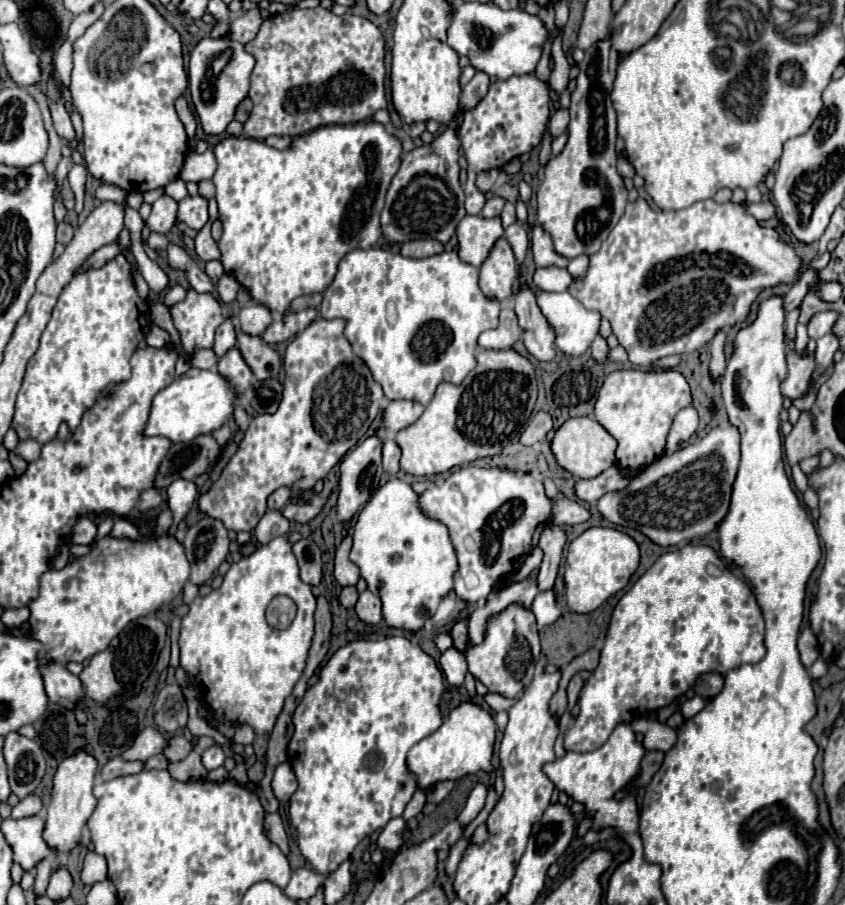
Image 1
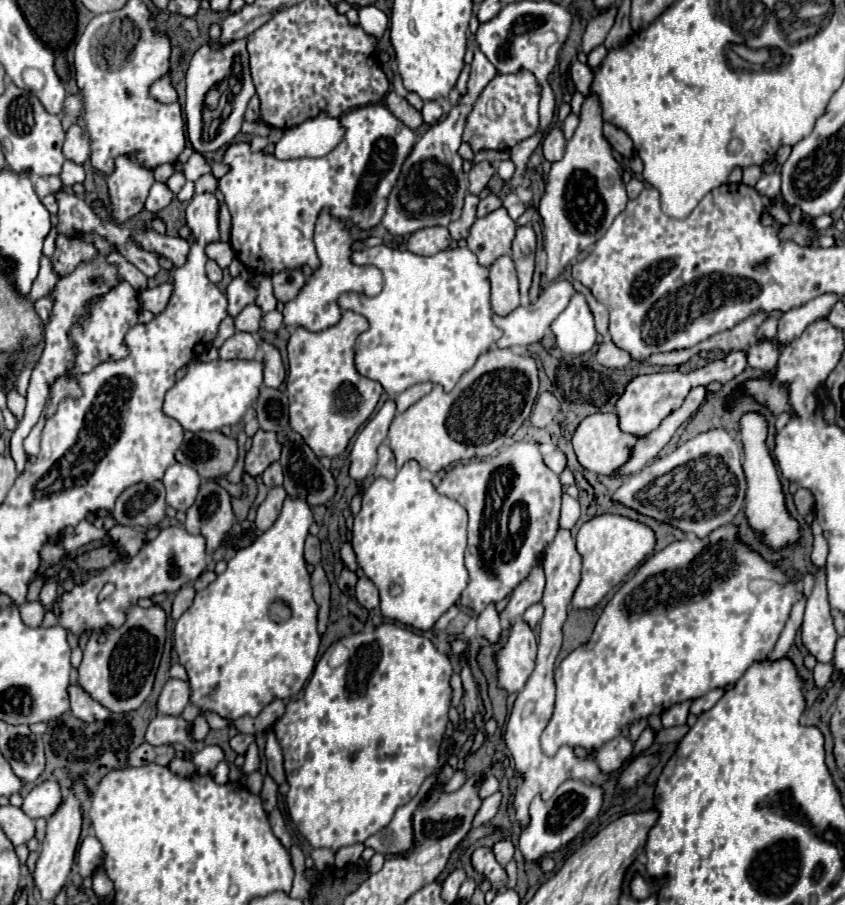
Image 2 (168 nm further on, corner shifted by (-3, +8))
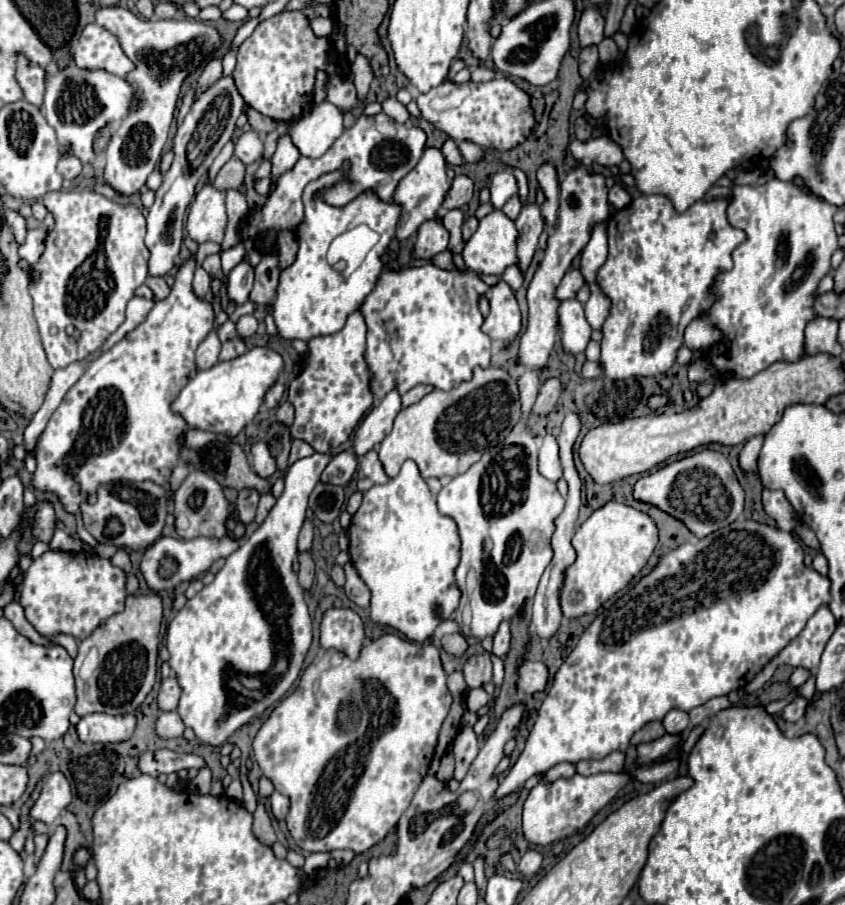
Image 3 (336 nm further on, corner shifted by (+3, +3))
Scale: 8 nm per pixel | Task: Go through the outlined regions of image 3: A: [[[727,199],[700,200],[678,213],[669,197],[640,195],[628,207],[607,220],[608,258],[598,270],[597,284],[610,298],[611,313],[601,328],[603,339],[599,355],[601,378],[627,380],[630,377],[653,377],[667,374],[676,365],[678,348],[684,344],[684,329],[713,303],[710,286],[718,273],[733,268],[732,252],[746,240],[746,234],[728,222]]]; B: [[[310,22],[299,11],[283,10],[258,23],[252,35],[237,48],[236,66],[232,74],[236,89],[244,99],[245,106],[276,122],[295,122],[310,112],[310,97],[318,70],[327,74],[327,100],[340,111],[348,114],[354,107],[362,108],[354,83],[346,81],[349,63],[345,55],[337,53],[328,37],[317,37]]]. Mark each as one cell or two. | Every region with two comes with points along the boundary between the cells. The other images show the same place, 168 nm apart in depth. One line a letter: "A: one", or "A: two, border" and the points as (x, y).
A: one
B: one

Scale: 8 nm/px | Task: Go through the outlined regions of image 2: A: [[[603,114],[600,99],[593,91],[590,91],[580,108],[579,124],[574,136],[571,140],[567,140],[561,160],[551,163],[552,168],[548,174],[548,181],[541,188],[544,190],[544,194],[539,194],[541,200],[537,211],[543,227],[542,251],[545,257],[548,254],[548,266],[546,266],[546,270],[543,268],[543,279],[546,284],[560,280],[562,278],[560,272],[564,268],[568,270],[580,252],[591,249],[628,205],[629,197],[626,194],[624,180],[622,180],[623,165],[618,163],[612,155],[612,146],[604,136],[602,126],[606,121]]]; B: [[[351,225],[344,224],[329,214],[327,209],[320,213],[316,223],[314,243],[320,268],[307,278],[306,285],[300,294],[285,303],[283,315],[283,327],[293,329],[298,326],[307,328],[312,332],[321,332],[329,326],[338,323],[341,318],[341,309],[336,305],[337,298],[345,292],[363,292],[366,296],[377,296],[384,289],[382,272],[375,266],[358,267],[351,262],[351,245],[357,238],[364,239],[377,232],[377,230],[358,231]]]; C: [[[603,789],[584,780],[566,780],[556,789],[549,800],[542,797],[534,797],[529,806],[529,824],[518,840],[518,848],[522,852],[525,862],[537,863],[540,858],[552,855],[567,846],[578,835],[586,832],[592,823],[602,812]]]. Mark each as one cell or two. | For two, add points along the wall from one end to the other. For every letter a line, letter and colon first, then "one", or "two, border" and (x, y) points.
A: one
B: one
C: one

